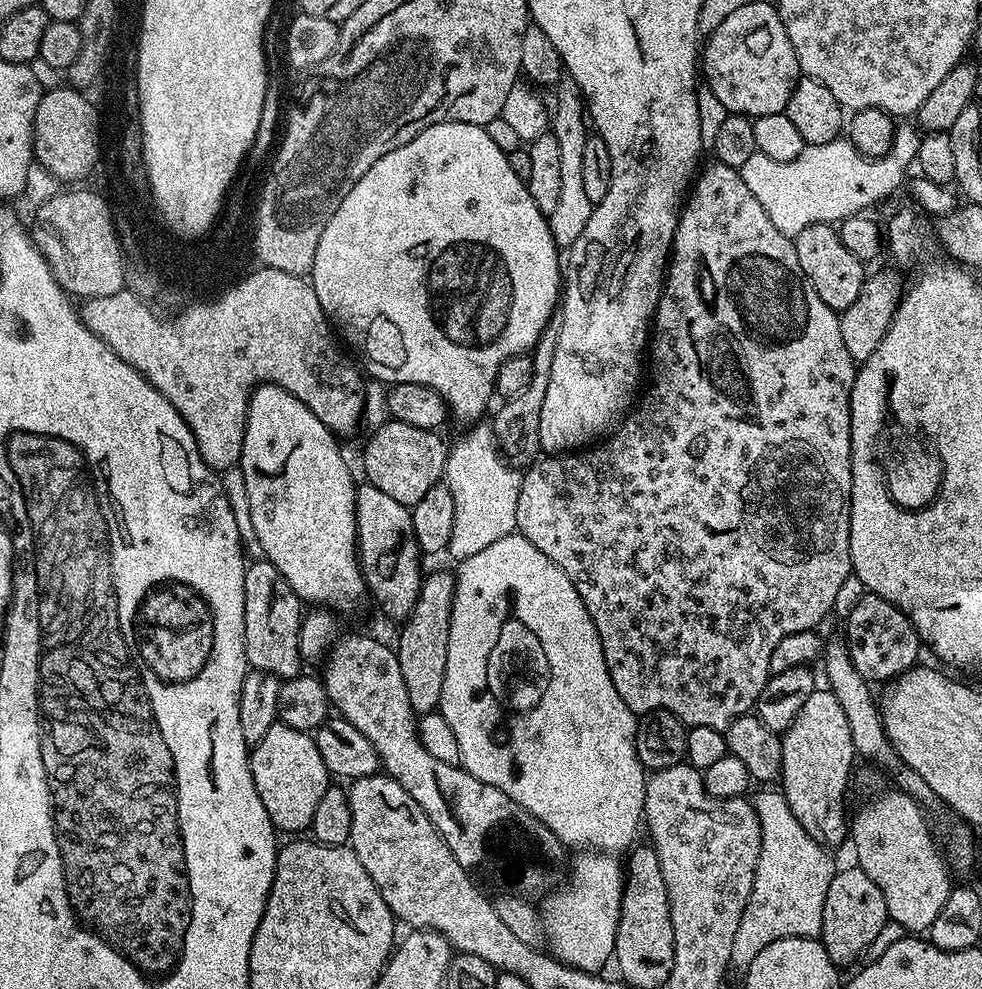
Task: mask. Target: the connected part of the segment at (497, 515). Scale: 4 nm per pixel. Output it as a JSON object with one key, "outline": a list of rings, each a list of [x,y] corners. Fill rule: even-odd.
{"outline":[[[476,422],[472,433],[451,445],[443,479],[454,498],[453,533],[446,549],[456,560],[471,562],[483,557],[486,546],[517,531],[518,494],[521,473],[500,455],[491,423]]]}

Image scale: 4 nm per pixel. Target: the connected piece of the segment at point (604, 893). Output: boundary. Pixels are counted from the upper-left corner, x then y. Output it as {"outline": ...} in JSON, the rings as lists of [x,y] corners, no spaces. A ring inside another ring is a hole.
{"outline":[[[591,850],[581,851],[579,854],[576,854],[576,857],[571,857],[570,860],[570,871],[566,876],[566,885],[557,887],[555,890],[547,893],[543,897],[544,900],[544,908],[542,904],[542,921],[544,923],[544,939],[546,941],[547,947],[552,947],[551,951],[554,953],[554,956],[557,960],[560,961],[561,964],[569,964],[571,968],[577,968],[582,972],[594,972],[599,973],[601,970],[604,970],[604,967],[609,967],[610,961],[613,959],[615,953],[615,935],[618,934],[618,926],[619,926],[619,916],[620,916],[620,907],[623,902],[623,890],[625,883],[625,869],[622,867],[621,861],[620,864],[615,855],[606,853],[606,852],[593,852]]]}

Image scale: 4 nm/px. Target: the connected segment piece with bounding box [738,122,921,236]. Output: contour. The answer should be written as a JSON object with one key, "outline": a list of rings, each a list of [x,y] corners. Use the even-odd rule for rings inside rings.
{"outline":[[[904,122],[897,127],[885,156],[866,157],[851,140],[837,138],[825,144],[805,146],[790,162],[776,162],[757,151],[738,171],[742,182],[750,186],[750,194],[762,202],[762,210],[768,212],[774,226],[795,236],[812,224],[838,224],[846,217],[859,215],[874,202],[903,189],[921,138],[921,133],[909,124]]]}

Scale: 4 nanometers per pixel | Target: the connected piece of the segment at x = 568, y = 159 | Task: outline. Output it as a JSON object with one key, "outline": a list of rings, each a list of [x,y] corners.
{"outline":[[[564,74],[554,87],[556,93],[556,112],[554,108],[554,135],[558,138],[560,148],[560,168],[562,169],[562,191],[558,197],[558,207],[553,212],[547,213],[548,225],[552,231],[552,237],[557,249],[567,250],[572,247],[574,242],[578,242],[578,234],[586,230],[588,219],[592,213],[593,204],[590,198],[586,198],[586,190],[582,183],[582,153],[586,147],[586,138],[590,134],[590,124],[586,119],[586,101],[580,94],[578,82],[574,82],[571,76]]]}

